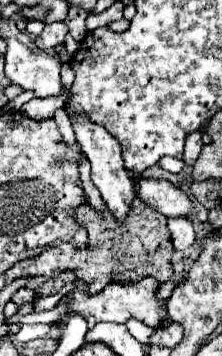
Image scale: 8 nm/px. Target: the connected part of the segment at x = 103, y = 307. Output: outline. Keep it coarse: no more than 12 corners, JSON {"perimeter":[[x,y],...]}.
{"perimeter":[[109,284],[99,294],[75,290],[69,314],[125,324],[135,318],[157,328],[167,314],[157,302],[157,286]]}

